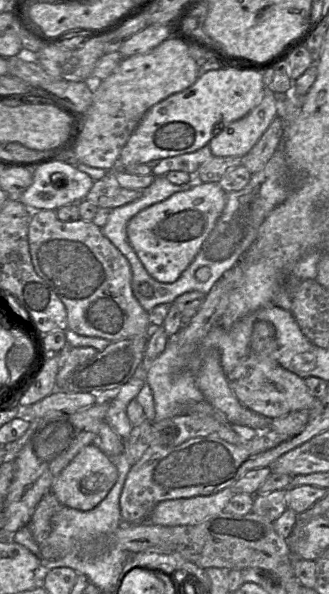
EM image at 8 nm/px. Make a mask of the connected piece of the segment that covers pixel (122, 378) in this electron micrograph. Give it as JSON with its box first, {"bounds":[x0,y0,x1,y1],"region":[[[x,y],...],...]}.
{"bounds":[56,336,147,403],"region":[[[135,336],[111,342],[104,350],[78,365],[68,376],[62,388],[56,390],[67,393],[90,393],[96,398],[96,403],[109,403],[113,400],[120,388],[134,375],[142,363],[147,336]]]}

